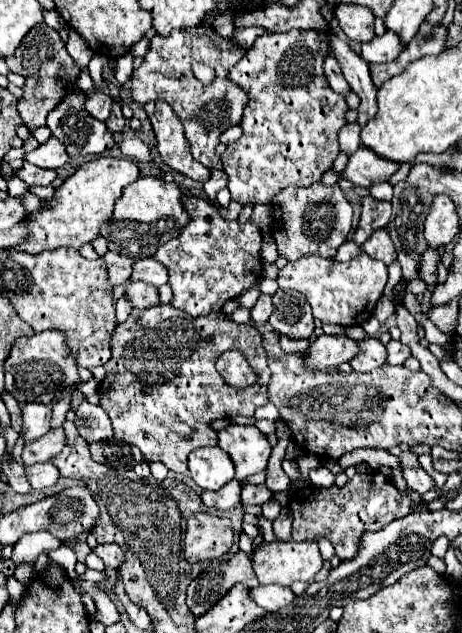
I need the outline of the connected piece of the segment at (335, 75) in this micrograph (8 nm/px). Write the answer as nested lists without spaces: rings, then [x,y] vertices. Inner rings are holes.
[[[327,56],[327,58],[325,58],[323,72],[325,72],[325,78],[327,78],[329,86],[331,86],[335,92],[339,92],[339,94],[343,94],[343,96],[349,94],[351,88],[349,88],[349,84],[347,84],[347,80],[343,78],[341,68],[337,68],[337,60],[333,60],[333,56]]]

